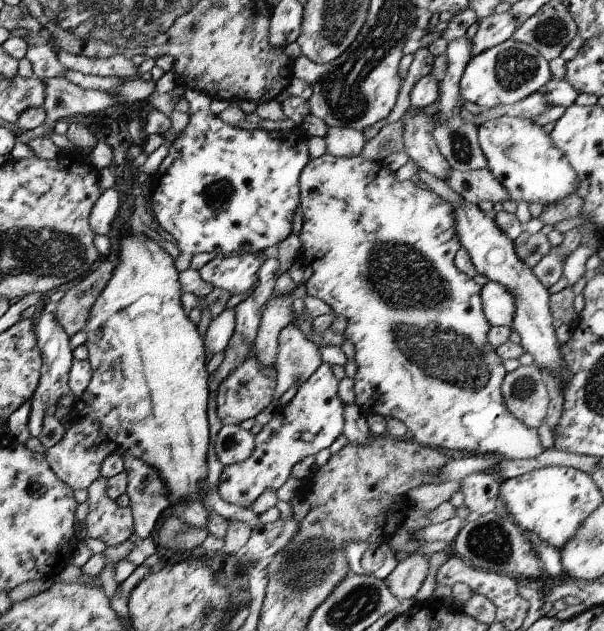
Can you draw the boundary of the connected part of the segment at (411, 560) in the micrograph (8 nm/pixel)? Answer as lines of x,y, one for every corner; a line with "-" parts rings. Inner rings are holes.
414,552
398,562
388,577
384,578
389,590
398,599
415,597
428,577
429,558
426,554

